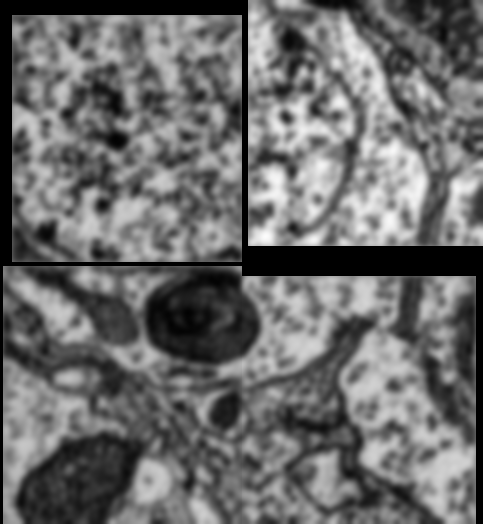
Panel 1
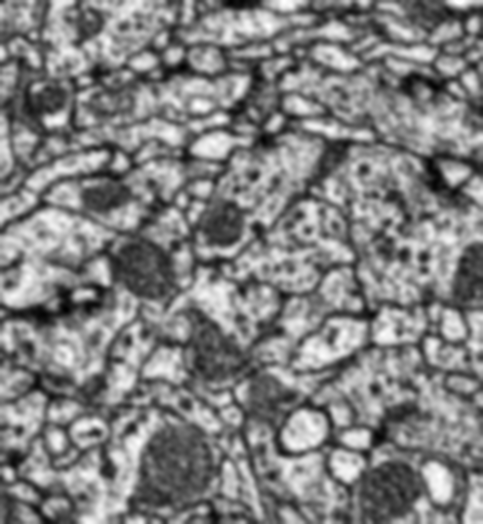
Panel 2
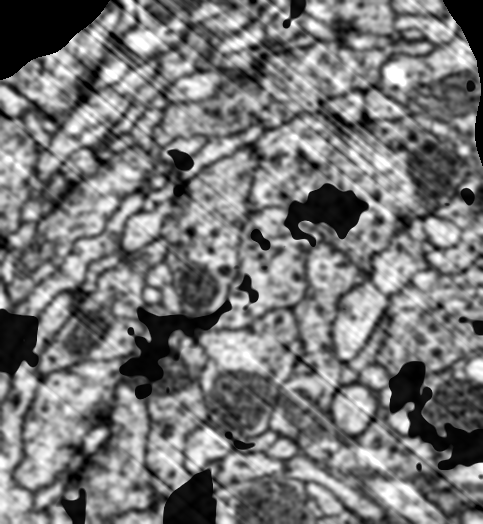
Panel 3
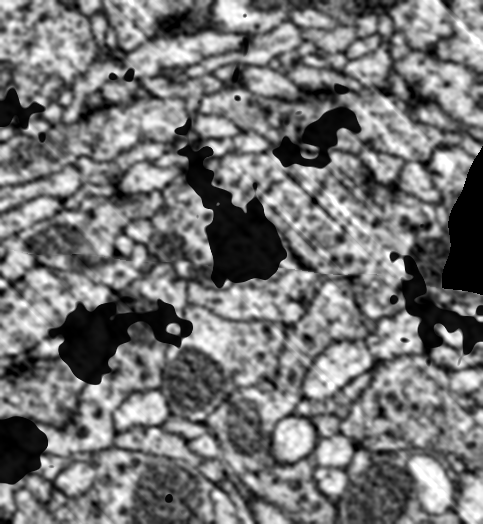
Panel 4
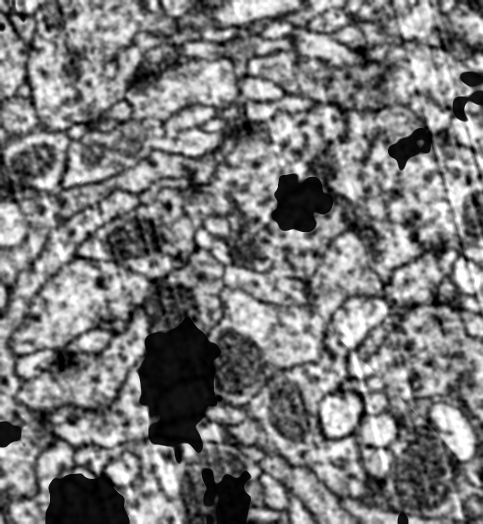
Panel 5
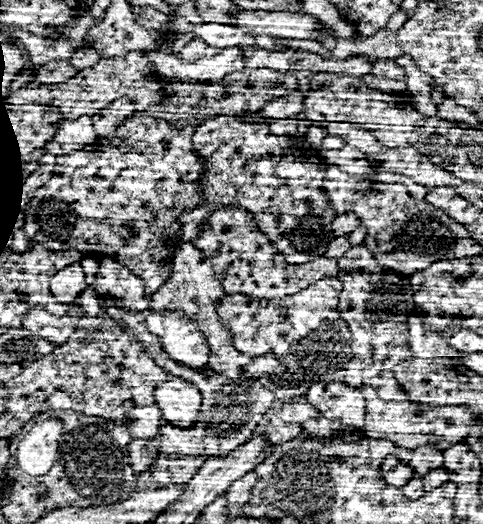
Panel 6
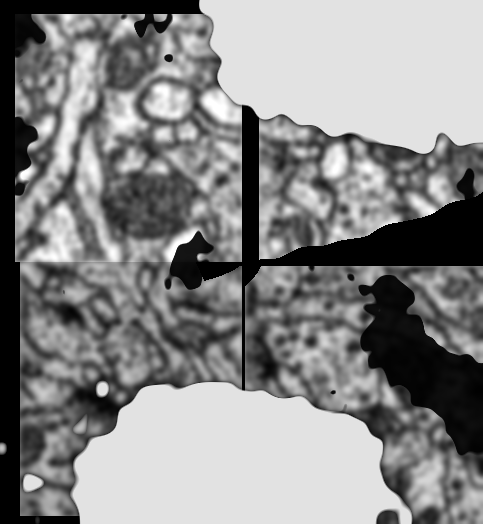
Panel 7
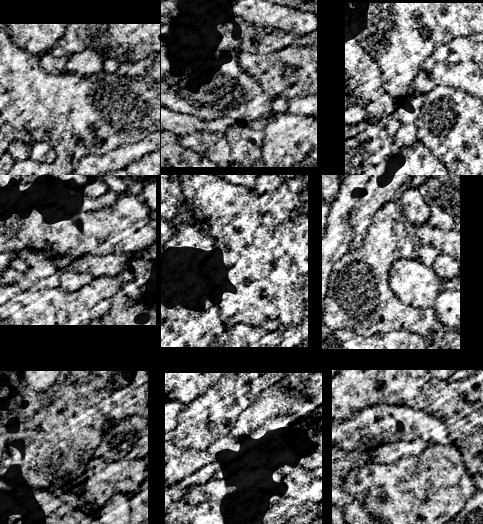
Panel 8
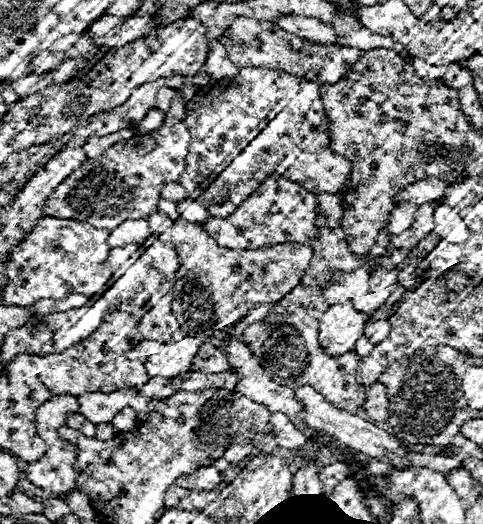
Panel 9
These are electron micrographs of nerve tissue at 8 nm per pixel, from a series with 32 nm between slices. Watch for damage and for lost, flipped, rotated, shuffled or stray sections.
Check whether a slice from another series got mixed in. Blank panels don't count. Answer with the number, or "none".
1

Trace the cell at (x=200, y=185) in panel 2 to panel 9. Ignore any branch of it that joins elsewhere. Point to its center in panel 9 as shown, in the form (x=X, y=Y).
(x=173, y=191)

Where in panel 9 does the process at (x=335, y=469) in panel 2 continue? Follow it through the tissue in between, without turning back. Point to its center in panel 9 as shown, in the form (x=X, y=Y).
(x=376, y=399)

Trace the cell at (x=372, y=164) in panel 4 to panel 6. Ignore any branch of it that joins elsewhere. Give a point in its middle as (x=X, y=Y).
(x=105, y=123)

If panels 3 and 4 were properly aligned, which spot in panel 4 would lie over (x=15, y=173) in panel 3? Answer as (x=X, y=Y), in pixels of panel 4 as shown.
(x=61, y=68)

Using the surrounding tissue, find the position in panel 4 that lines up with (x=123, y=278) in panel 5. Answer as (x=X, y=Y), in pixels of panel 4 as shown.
(x=86, y=288)

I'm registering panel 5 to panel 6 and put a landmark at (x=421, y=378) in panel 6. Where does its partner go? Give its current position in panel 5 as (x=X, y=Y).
(x=100, y=377)

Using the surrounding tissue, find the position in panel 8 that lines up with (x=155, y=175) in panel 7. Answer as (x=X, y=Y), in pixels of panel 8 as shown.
(x=446, y=214)

